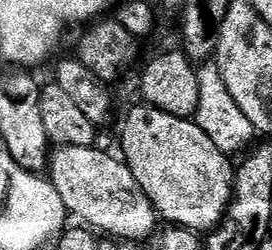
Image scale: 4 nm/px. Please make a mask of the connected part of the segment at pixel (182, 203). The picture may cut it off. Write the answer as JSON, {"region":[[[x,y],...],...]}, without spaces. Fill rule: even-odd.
{"region":[[[140,106],[133,108],[125,116],[125,125],[121,128],[121,152],[125,165],[135,174],[135,182],[143,186],[147,198],[153,203],[153,209],[166,225],[187,228],[196,234],[208,234],[225,219],[229,201],[233,199],[233,178],[235,168],[230,157],[225,155],[211,142],[197,125],[196,119],[175,118],[163,114],[163,110]]]}

